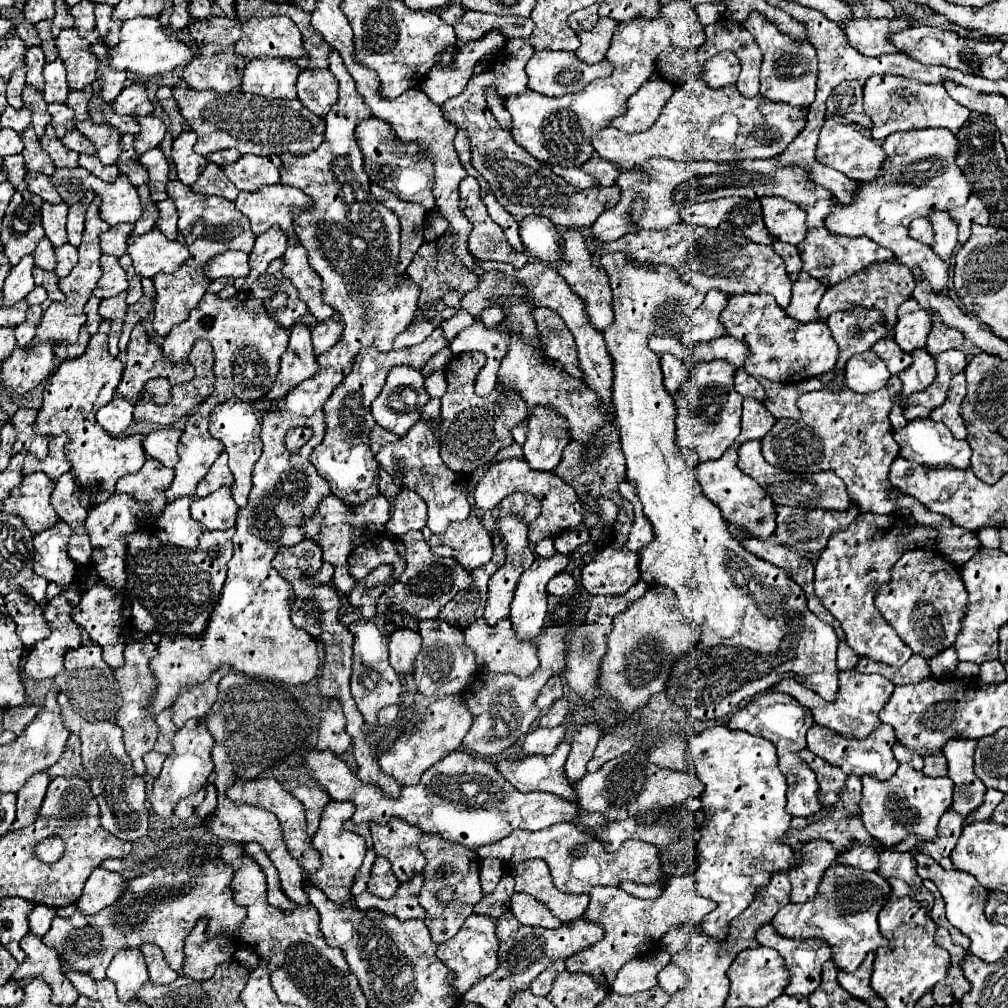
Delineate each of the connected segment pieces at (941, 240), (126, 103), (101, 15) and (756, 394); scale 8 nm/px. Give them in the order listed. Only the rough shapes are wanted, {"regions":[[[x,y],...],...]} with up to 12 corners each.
{"regions":[[[949,212],[927,214],[937,232],[941,260],[949,262],[957,246],[957,222]],[[143,84],[127,86],[113,102],[123,116],[149,116],[153,104]],[[95,4],[95,30],[105,46],[117,44],[121,22],[111,6]],[[745,370],[735,372],[741,396],[765,400],[763,386]]]}

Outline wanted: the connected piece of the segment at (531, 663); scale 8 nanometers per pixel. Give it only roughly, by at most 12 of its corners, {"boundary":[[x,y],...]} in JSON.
{"boundary":[[505,618],[465,632],[479,672],[519,678],[539,666],[537,644],[519,640]]}

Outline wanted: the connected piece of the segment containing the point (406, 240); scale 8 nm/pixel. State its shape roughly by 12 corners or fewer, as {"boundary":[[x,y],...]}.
{"boundary":[[371,186],[379,204],[401,220],[401,250],[395,270],[405,274],[425,240],[425,210]]}

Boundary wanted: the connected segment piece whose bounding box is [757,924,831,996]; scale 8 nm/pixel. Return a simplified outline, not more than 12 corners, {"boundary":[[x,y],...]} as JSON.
{"boundary":[[771,924],[757,942],[777,950],[789,970],[785,994],[809,996],[831,958],[821,940],[787,940]]}

